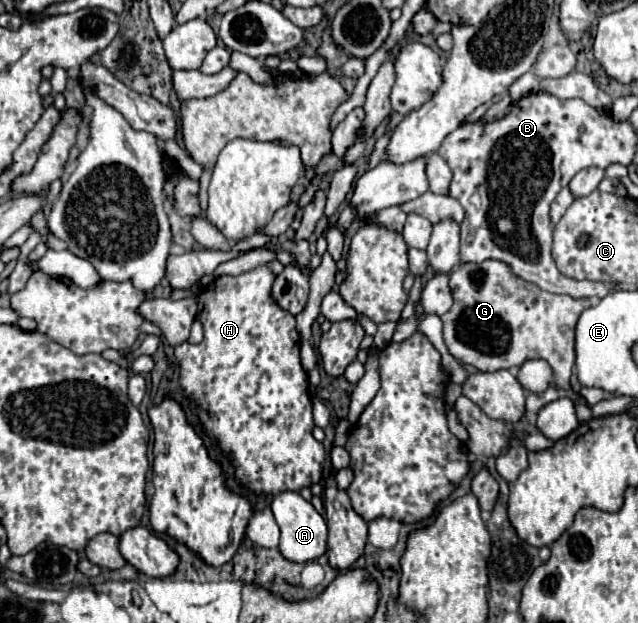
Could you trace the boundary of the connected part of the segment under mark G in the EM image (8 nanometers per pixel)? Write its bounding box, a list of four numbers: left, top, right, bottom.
[441,260,591,388]

